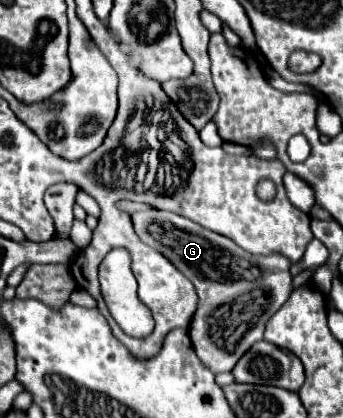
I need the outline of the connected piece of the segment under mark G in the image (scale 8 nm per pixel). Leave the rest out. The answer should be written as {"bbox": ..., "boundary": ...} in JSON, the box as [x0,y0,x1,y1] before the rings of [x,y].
{"bbox":[131,209,293,373],"boundary":[[[149,209],[133,213],[131,219],[139,239],[163,253],[197,289],[199,307],[189,337],[201,363],[213,373],[233,371],[243,353],[263,339],[267,321],[293,293],[291,261],[279,253],[247,253],[231,239],[171,211]]]}

